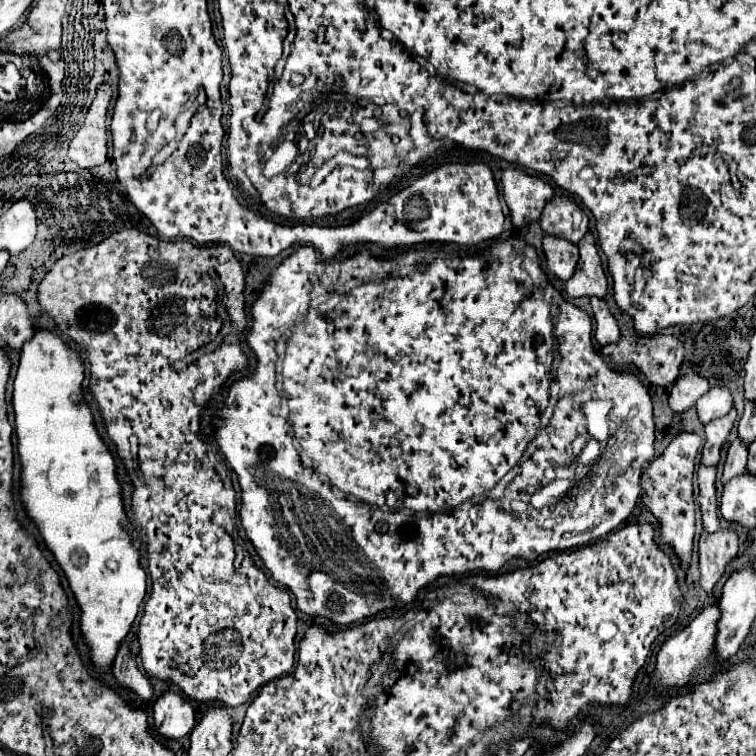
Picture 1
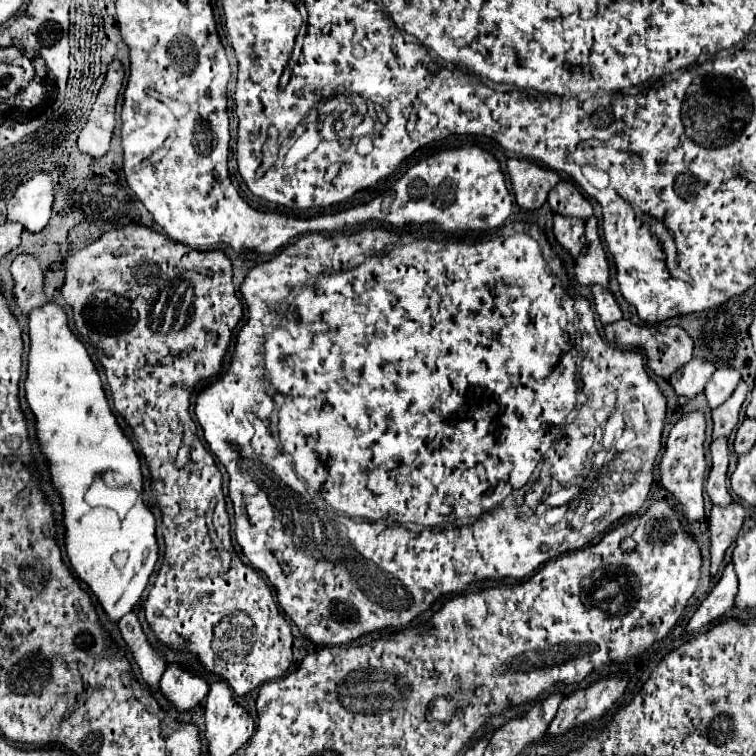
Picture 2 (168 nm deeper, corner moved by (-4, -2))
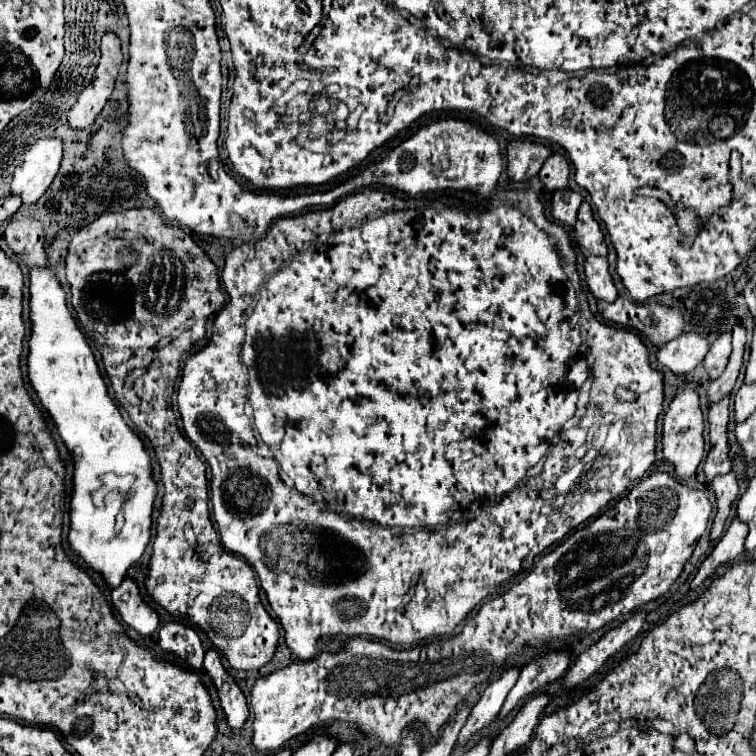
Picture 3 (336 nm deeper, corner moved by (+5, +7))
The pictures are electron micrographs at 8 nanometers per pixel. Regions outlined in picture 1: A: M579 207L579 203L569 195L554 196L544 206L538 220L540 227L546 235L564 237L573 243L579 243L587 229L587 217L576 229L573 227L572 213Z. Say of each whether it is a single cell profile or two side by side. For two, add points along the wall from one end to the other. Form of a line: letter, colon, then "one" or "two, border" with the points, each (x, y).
A: one

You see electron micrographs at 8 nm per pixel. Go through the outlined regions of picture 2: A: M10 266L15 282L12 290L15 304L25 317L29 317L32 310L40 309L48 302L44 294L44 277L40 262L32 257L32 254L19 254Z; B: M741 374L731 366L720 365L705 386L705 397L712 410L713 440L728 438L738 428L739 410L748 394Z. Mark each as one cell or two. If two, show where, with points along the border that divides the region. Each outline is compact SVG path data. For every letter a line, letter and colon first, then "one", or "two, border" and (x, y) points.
A: one
B: two, border (741, 380), (727, 400), (712, 410)

